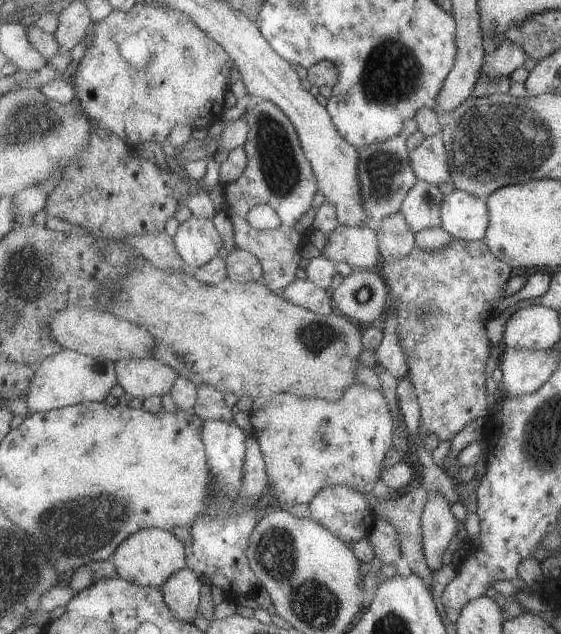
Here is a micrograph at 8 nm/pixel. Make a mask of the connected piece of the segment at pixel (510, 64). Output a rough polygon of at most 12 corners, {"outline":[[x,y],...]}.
{"outline":[[514,41],[486,54],[482,73],[509,78],[527,59]]}

